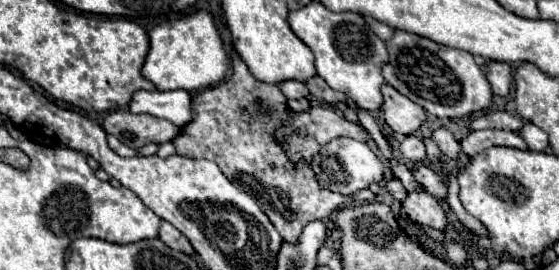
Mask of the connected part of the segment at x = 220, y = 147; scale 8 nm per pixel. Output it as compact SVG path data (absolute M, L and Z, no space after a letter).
M236 51L232 53L232 65L234 65L234 69L232 69L232 77L228 81L224 81L216 87L204 89L202 93L198 93L198 97L194 97L194 101L192 101L194 121L188 123L186 127L182 127L182 133L172 141L178 155L214 161L226 173L226 177L230 177L230 181L234 185L238 185L238 189L248 191L248 195L254 197L254 201L270 217L272 225L276 227L276 231L282 235L282 239L286 243L298 243L302 227L314 219L322 219L322 215L332 215L334 211L338 211L342 207L350 207L352 203L374 201L374 193L370 189L362 189L354 195L342 195L342 193L330 191L328 187L322 187L318 183L318 179L314 177L314 171L310 167L306 167L306 163L290 165L282 147L272 137L274 129L278 125L286 123L286 97L282 95L282 91L276 85L258 81L248 71L246 63L240 59L240 55Z

